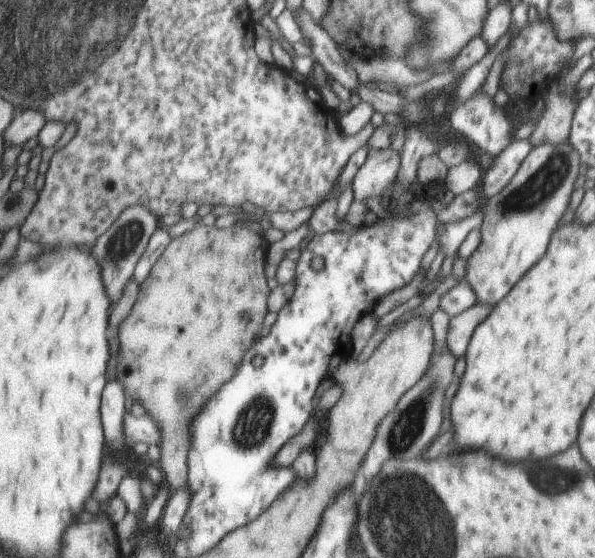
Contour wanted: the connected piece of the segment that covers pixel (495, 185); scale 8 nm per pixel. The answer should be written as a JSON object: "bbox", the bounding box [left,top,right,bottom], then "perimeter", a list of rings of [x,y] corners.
{"bbox":[481,138,534,198],"perimeter":[[[530,138],[513,140],[507,149],[504,149],[497,157],[494,157],[492,166],[487,169],[481,182],[482,197],[492,198],[506,185],[511,183],[513,176],[519,171],[525,158],[533,151],[534,145]]]}

